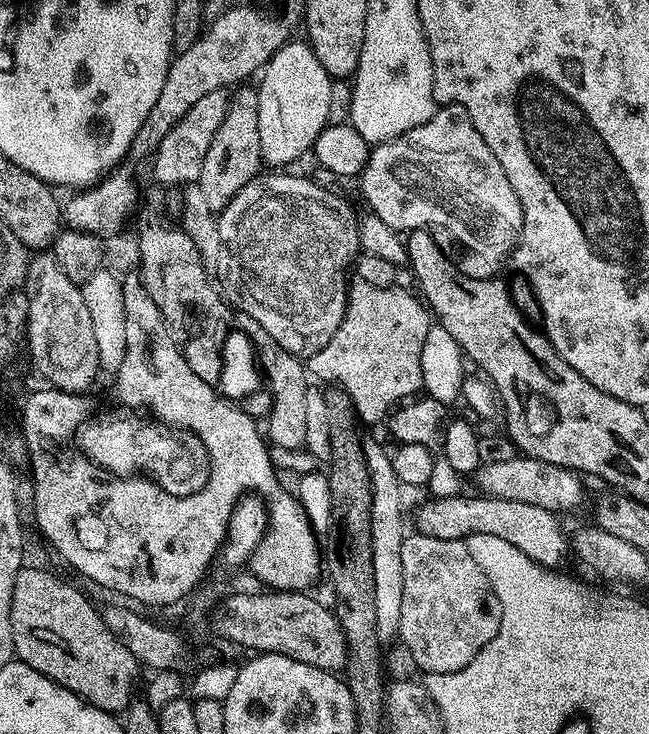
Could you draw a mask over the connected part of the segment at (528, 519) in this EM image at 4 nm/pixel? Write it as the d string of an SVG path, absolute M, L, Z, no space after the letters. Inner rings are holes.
M444 496L422 505L416 512L415 531L430 538L462 541L467 541L470 534L498 534L500 538L506 538L510 546L518 546L522 554L550 569L555 569L559 565L556 563L567 552L569 554L570 544L566 536L564 540L564 532L556 521L559 520L557 513L542 506L530 506L530 502L510 502L476 496L469 500L464 496Z

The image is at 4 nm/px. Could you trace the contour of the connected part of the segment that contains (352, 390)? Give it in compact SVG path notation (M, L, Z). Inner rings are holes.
M353 279L348 289L348 305L334 338L330 338L330 342L326 342L322 350L307 357L306 367L315 379L317 376L320 380L329 380L329 385L341 389L352 400L355 415L361 425L362 423L383 425L397 407L400 398L421 391L424 383L422 344L426 342L426 334L434 326L434 320L429 309L419 299L417 300L410 293L403 292L400 286L379 288L370 286L370 282Z

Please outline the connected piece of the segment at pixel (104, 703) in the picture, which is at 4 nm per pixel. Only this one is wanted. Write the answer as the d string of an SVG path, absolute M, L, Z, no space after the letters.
M24 566L14 582L10 620L13 622L15 659L38 670L38 674L46 674L46 678L58 682L58 686L78 694L78 698L104 712L120 714L132 704L136 675L142 672L142 665L112 633L110 626L106 626L101 609L96 609L74 585L67 584L62 577L55 576L44 568Z

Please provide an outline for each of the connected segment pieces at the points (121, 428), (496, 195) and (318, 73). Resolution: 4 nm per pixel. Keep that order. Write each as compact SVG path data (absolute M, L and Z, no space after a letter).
M132 410L120 411L124 412L108 412L105 416L93 415L79 429L79 447L93 464L100 465L105 472L113 476L139 474L141 477L155 482L162 490L166 490L166 494L189 496L202 491L208 482L208 450L199 436L195 436L187 430L173 428L170 424L165 424L155 418L149 418L144 414L137 414Z
M457 104L437 107L436 113L422 126L414 126L414 130L406 130L398 138L375 145L369 151L368 164L360 173L358 183L368 203L367 211L401 234L445 228L484 260L500 260L503 256L505 259L520 241L522 206L518 194L514 194L514 186L510 186L510 178L506 178L490 146L482 142L482 134L478 134L464 108Z
M296 38L291 42L282 45L272 57L268 60L268 63L264 65L262 69L262 75L259 77L260 84L256 88L256 93L258 94L258 136L262 142L262 161L268 166L280 166L276 164L292 164L304 151L311 149L316 143L318 134L322 134L322 130L327 128L330 123L330 117L328 115L332 112L332 87L334 87L334 81L328 72L322 66L322 62L318 60L314 54L311 44L305 42L303 39Z

